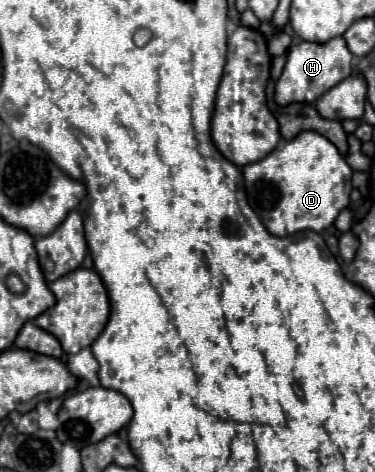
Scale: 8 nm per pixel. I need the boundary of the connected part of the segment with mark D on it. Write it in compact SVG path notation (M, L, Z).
M301 132L263 160L243 166L249 206L275 236L289 236L301 230L327 230L349 204L351 174L353 170L339 150L319 132Z

